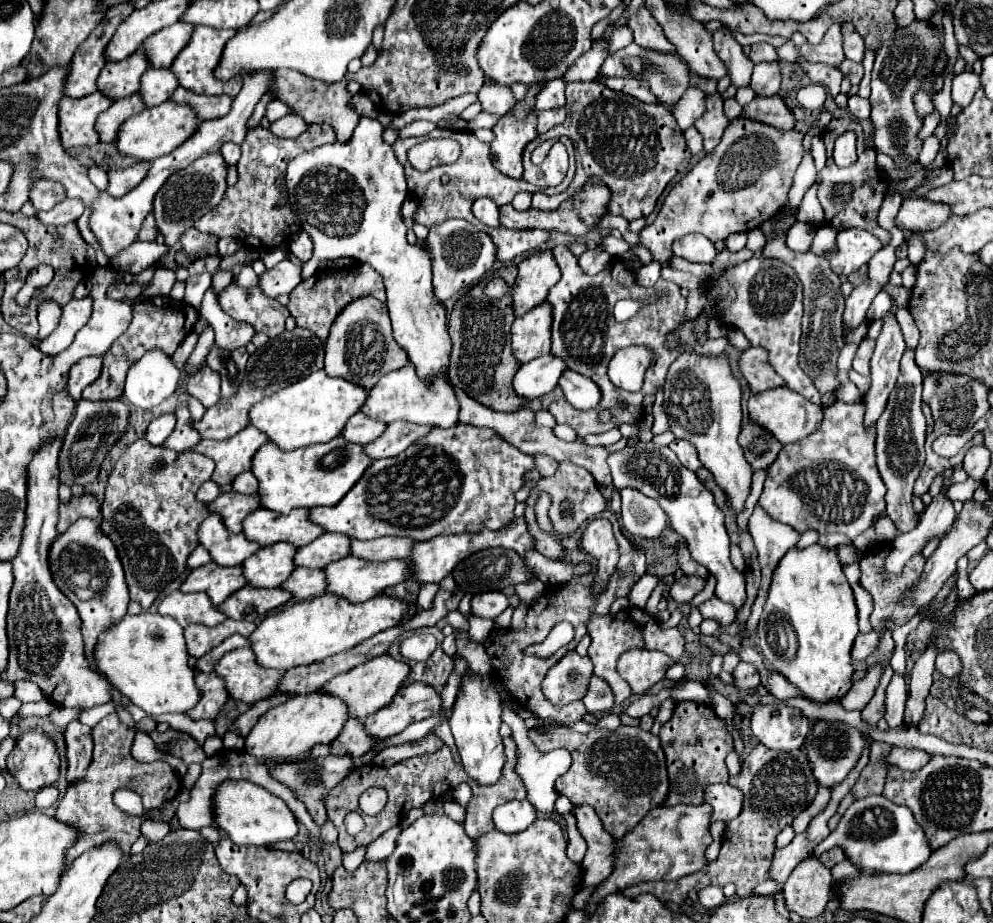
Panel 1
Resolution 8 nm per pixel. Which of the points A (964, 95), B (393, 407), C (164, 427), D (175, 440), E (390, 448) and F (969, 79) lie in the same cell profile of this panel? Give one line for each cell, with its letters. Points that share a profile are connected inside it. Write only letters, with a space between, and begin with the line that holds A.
A F
B
C
D
E

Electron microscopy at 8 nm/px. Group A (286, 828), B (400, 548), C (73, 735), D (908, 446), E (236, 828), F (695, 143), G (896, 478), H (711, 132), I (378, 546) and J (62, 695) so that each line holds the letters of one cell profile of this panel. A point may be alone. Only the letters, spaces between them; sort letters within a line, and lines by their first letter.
A E
B I
C
D G
F
H
J

